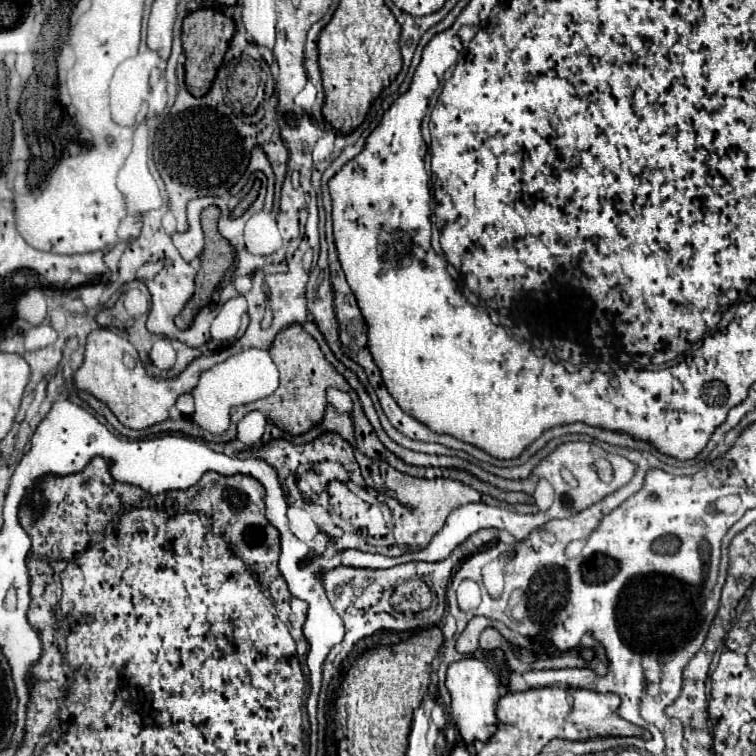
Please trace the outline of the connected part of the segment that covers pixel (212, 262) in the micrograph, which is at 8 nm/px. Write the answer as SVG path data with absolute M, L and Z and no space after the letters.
M207 206L203 212L201 212L201 226L203 226L203 232L205 232L205 250L201 254L201 268L197 272L197 290L193 294L193 298L187 302L187 306L181 310L181 314L175 318L175 324L179 330L187 330L195 318L195 314L205 308L209 302L211 302L211 294L217 290L217 286L221 284L225 272L229 270L229 266L233 264L233 258L235 258L235 250L231 248L231 244L227 244L227 240L223 240L223 236L219 236L219 230L217 230L217 220L219 220L219 214L221 210L217 206Z

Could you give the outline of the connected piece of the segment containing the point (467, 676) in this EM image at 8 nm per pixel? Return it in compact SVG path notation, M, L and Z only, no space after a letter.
M463 658L449 664L447 690L451 694L451 716L465 744L473 744L473 740L487 742L495 734L495 728L499 724L495 714L500 699L499 686L499 678L482 659Z

